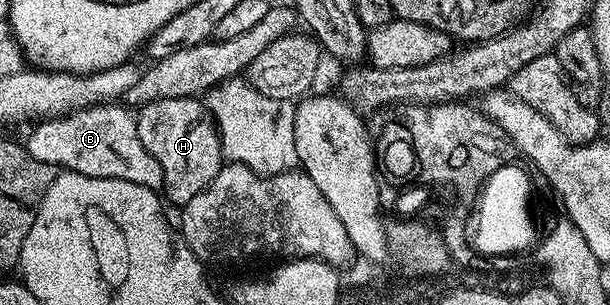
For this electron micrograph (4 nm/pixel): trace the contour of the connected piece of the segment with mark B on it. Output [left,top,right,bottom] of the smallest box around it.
[25,104,162,190]

